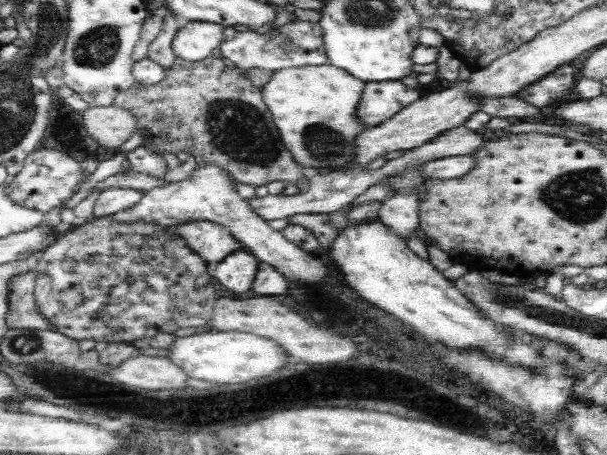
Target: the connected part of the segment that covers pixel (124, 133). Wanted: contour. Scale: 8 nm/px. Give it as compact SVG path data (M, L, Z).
M113 103L90 107L82 116L89 135L106 148L120 148L139 125L134 113Z

